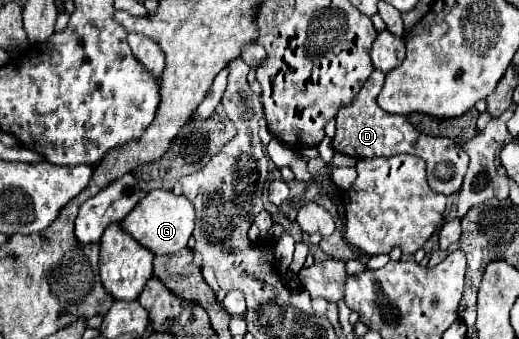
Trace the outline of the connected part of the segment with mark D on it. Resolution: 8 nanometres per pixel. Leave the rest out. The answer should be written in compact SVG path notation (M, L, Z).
M375 69L371 73L371 77L365 81L365 85L361 87L361 91L355 95L355 101L339 107L337 117L335 117L337 135L333 137L333 149L337 153L341 151L343 155L349 155L355 159L381 157L381 155L389 157L389 155L397 155L397 153L417 155L417 157L425 159L425 163L427 163L427 179L429 179L431 189L441 195L455 195L461 189L461 181L463 181L467 165L469 165L467 153L457 143L447 145L447 141L453 141L449 137L423 135L407 121L407 117L385 113L377 105L377 95L383 89L383 81L385 81L385 73Z

